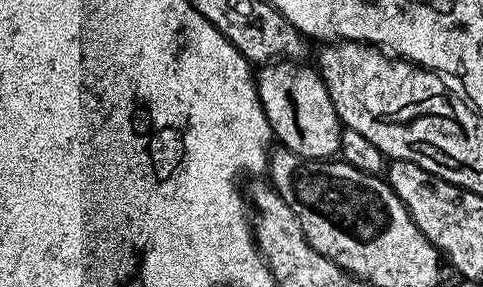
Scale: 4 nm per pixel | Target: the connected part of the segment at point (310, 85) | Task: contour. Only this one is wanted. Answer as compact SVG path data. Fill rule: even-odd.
M279 60L260 65L256 69L257 93L267 114L276 143L291 150L304 160L328 160L336 157L341 150L341 119L337 117L331 94L321 81L316 67L305 62Z

